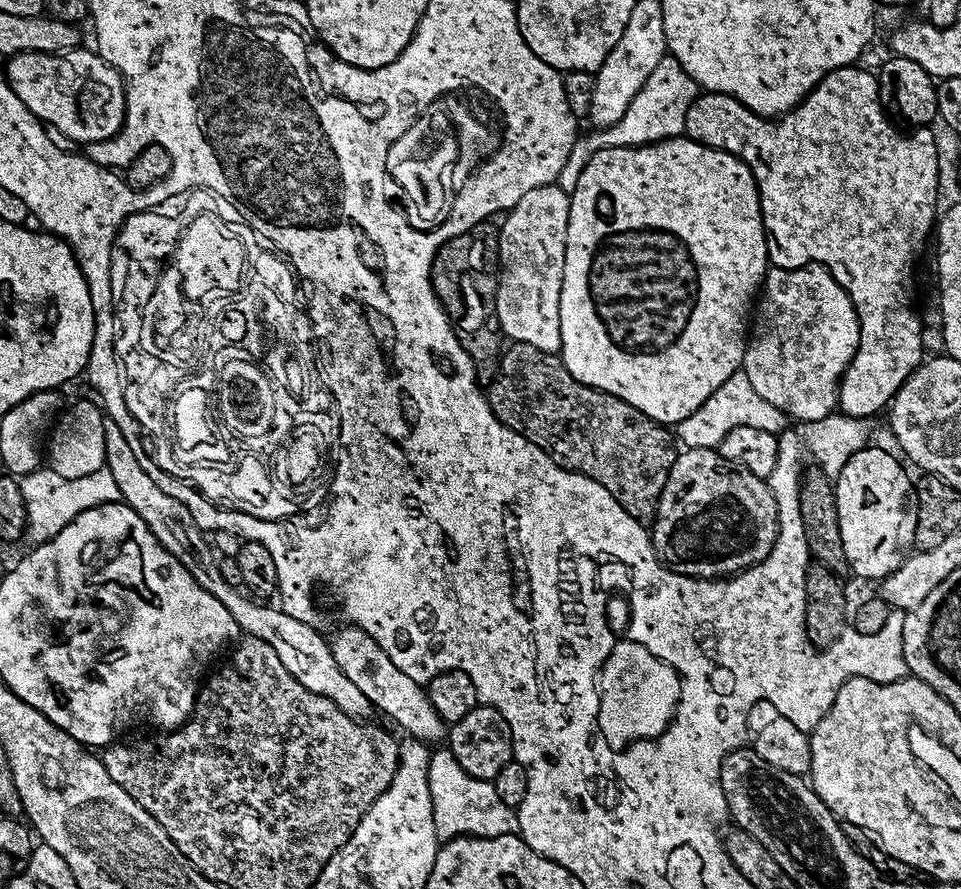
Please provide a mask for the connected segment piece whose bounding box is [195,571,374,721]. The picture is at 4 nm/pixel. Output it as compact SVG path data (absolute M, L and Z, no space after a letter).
M197 571L195 578L198 586L202 586L210 594L214 594L214 598L218 598L218 602L222 602L222 606L226 606L226 610L230 610L241 633L254 638L262 638L270 646L274 646L274 654L278 654L282 666L286 666L286 670L294 679L302 682L302 686L306 686L306 690L330 698L330 702L334 702L334 706L338 706L338 710L342 710L354 720L363 721L369 719L370 714L373 715L374 709L371 702L358 690L358 686L354 686L354 682L350 682L350 678L346 678L346 674L342 674L338 662L334 662L332 649L326 640L320 637L321 629L319 627L306 622L298 622L298 618L290 618L290 614L286 614L278 606L257 602L247 595L240 596L241 589L228 584L218 574L212 573L211 576L208 572Z

